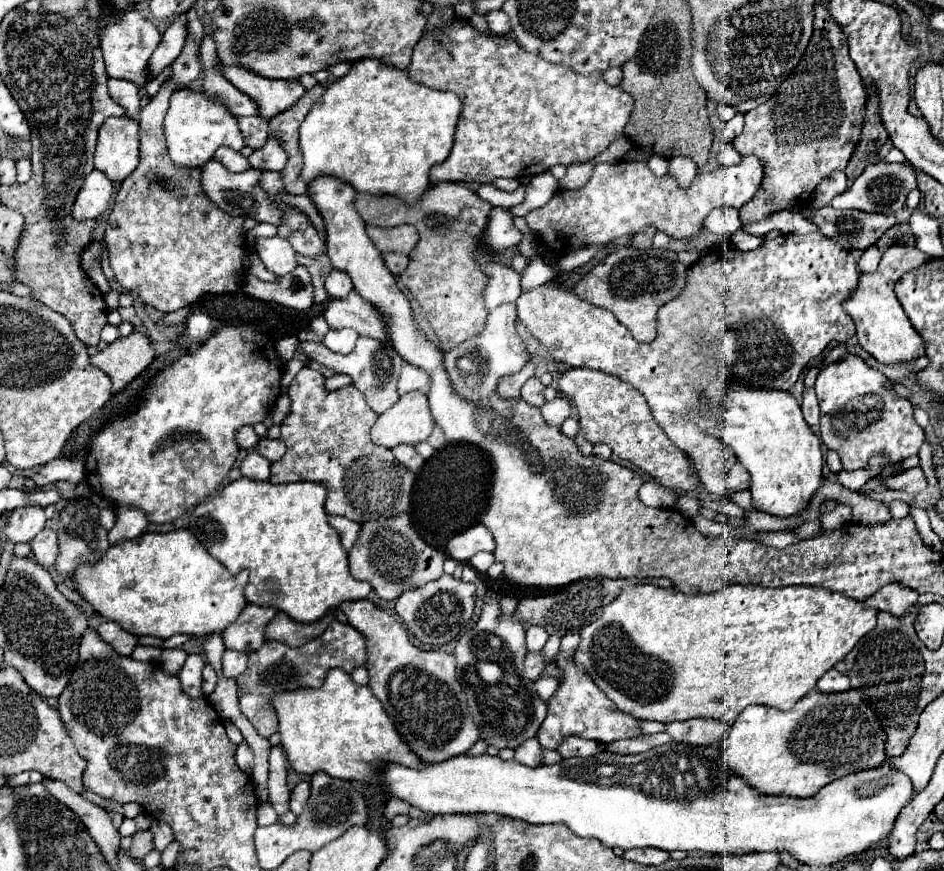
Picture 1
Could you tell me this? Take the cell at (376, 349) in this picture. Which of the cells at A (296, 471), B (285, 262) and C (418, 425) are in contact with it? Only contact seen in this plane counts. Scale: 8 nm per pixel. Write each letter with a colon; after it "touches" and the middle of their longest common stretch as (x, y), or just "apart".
A: touches (364, 398)
B: apart
C: touches (390, 406)

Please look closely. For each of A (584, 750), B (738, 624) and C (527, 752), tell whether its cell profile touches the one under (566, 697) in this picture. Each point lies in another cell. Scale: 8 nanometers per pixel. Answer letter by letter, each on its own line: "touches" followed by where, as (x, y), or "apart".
A: touches (579, 736)
B: touches (602, 690)
C: touches (538, 742)

